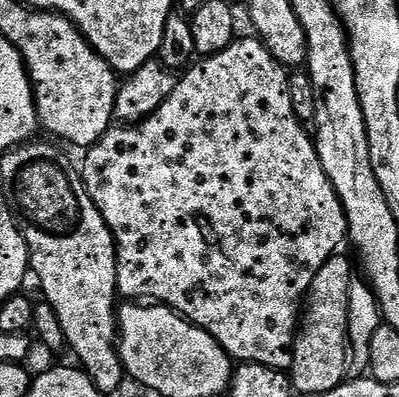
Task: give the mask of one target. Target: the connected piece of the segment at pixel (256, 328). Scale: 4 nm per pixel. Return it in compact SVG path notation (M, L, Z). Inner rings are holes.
M260 39L241 40L234 40L233 44L214 57L198 60L184 70L175 91L171 91L159 111L140 123L110 128L95 144L88 146L85 166L82 164L79 172L95 207L99 207L107 227L113 233L113 241L117 245L117 291L122 298L144 299L149 303L169 306L186 317L192 325L198 325L211 334L234 362L289 371L293 368L293 343L299 328L303 302L319 267L323 267L323 263L327 263L327 259L340 250L337 248L341 244L346 244L349 224L339 195L331 179L327 179L327 171L323 171L314 138L297 118L292 106L290 74L286 66L280 65L269 54Z

